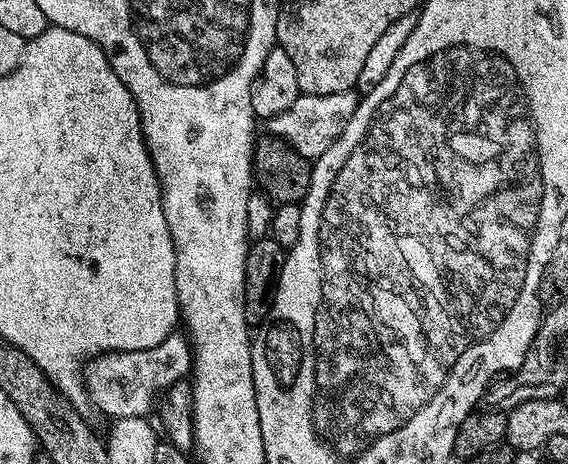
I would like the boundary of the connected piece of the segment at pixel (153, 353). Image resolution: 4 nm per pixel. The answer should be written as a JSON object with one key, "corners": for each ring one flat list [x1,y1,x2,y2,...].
{"corners":[[176,332,168,336,157,348,148,350,109,350,99,352,86,359,87,367,83,370,83,390,87,398,103,414,108,414,108,419,117,418,141,418,148,415,151,406,151,395,157,390,167,386,174,387,188,377,191,373,193,355,188,342,182,333]]}

